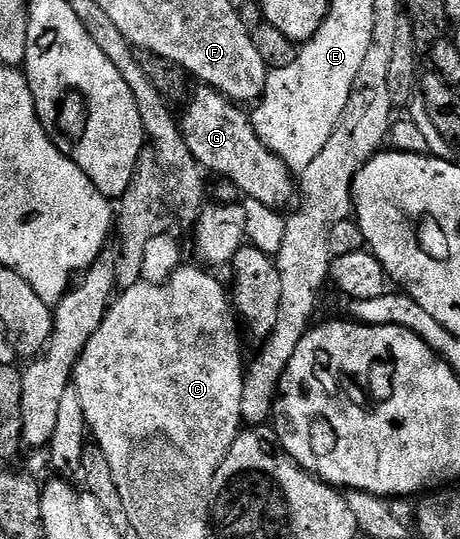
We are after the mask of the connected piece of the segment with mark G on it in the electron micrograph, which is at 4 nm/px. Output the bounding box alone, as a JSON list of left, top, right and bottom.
[179,86,298,211]

